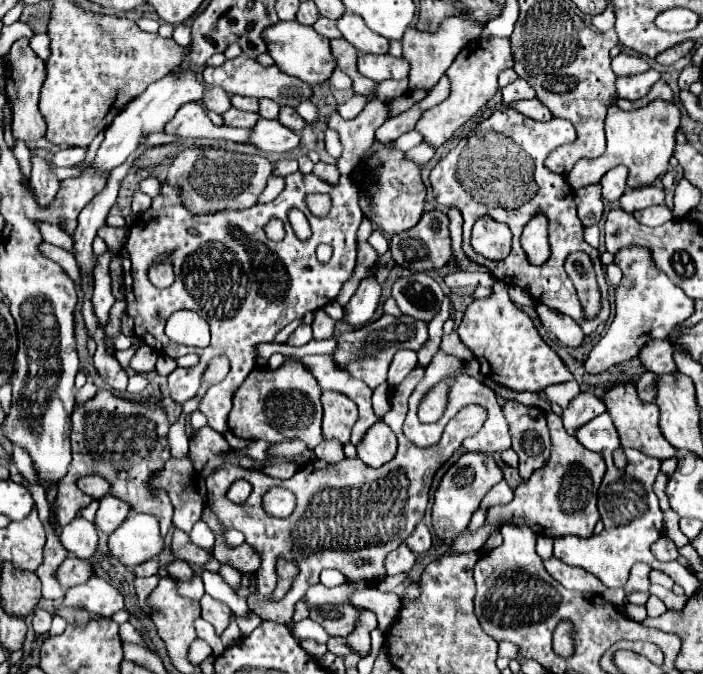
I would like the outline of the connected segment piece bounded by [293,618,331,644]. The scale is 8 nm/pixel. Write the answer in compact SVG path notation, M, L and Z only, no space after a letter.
M305 618L305 620L299 620L297 624L293 624L293 634L299 638L299 640L303 640L303 638L313 638L313 640L317 640L317 642L321 642L321 644L325 644L331 636L317 624L317 622L313 622L311 618Z

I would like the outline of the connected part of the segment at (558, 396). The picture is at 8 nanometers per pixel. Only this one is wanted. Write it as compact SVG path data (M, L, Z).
M575 380L565 382L565 384L553 384L553 386L549 386L549 388L545 390L547 398L549 398L553 404L561 406L561 408L567 406L567 400L573 398L573 396L577 396L577 392L579 392L579 384L577 384Z

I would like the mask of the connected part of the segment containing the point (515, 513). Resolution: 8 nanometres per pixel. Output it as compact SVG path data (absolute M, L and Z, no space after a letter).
M547 414L547 426L551 432L551 456L529 480L521 480L515 488L515 496L509 504L493 506L487 512L489 524L527 524L541 536L591 536L599 522L597 490L605 474L605 460L599 452L589 452L569 432L565 432L557 414Z

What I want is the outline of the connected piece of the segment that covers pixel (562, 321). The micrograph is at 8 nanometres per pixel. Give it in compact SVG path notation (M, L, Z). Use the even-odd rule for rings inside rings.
M537 304L535 310L537 310L537 314L539 314L543 326L545 326L549 332L553 332L565 346L577 348L577 346L583 344L583 338L585 338L585 336L583 336L583 332L581 332L579 324L577 324L573 318L569 318L569 316L561 314L561 312L553 312L553 308L549 308L549 306L545 306L545 304Z

